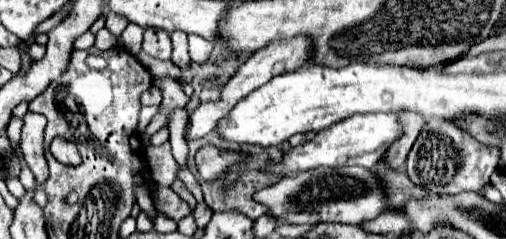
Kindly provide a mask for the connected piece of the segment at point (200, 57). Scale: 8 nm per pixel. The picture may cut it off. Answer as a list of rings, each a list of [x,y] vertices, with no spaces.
[[[189,35],[189,55],[195,63],[203,65],[211,57],[213,47],[215,47],[215,43],[211,43],[199,35]]]

